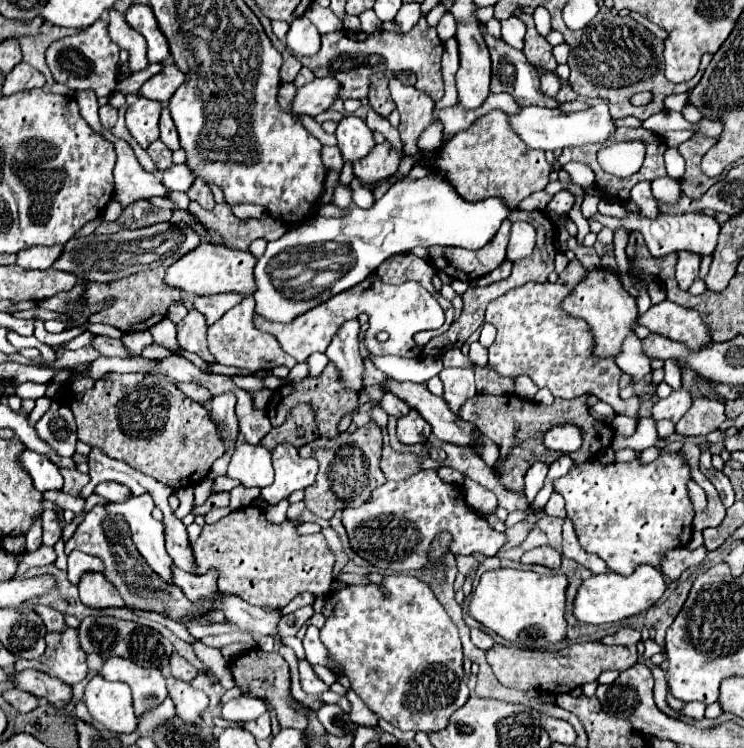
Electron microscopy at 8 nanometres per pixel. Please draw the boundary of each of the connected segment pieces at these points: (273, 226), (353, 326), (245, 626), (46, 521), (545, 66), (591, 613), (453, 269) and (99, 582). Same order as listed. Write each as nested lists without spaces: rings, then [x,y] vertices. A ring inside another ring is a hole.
[[[191,202],[189,212],[201,218],[205,226],[219,232],[225,238],[225,244],[235,250],[249,250],[249,244],[257,238],[265,240],[277,240],[287,230],[281,220],[275,220],[273,216],[267,216],[263,220],[239,220],[231,212],[229,204],[215,204],[213,212],[203,210],[195,202]]]
[[[349,320],[341,324],[339,332],[333,336],[327,352],[329,360],[341,370],[341,378],[345,386],[361,392],[361,376],[363,376],[363,358],[359,354],[359,322]]]
[[[219,594],[219,596],[221,596],[223,612],[229,622],[237,624],[243,632],[251,632],[255,636],[273,636],[275,642],[281,644],[277,622],[283,614],[279,610],[263,610],[229,594]]]
[[[46,509],[42,514],[42,543],[48,546],[54,546],[61,537],[56,513],[53,510]]]
[[[517,8],[513,12],[517,18],[521,18],[521,22],[527,26],[527,34],[525,34],[525,46],[523,46],[523,54],[527,56],[527,62],[535,68],[535,70],[547,70],[553,72],[557,68],[557,62],[551,54],[551,44],[537,34],[535,24],[533,24],[533,16],[521,12],[521,8]]]
[[[647,564],[639,566],[631,576],[621,576],[615,572],[597,574],[597,576],[583,580],[583,584],[579,586],[577,596],[573,600],[573,616],[579,622],[597,624],[597,626],[627,620],[627,618],[651,608],[661,598],[665,588],[667,588],[667,584],[663,580],[661,570],[655,566],[647,566]]]
[[[505,220],[499,228],[499,234],[495,234],[495,238],[491,240],[491,244],[487,244],[479,252],[471,252],[465,248],[435,246],[435,248],[429,248],[431,252],[429,260],[437,270],[447,272],[447,276],[471,282],[475,278],[489,274],[505,260],[509,232],[511,232],[511,222]]]
[[[91,572],[85,574],[79,582],[79,596],[81,602],[93,610],[105,610],[105,608],[123,608],[127,606],[123,598],[119,596],[117,588],[105,580],[103,574]]]

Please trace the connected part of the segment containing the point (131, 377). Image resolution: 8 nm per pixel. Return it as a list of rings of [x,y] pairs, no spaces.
[[[109,374],[109,380],[95,382],[95,386],[83,394],[73,394],[69,392],[69,388],[65,388],[61,398],[69,402],[75,414],[77,434],[81,442],[101,448],[109,458],[121,460],[175,490],[199,484],[201,478],[209,474],[211,464],[225,452],[225,448],[221,448],[217,428],[207,416],[207,410],[199,402],[183,396],[183,392],[179,392],[179,388],[175,388],[173,384],[167,384],[167,388],[147,388],[141,384],[141,374]]]

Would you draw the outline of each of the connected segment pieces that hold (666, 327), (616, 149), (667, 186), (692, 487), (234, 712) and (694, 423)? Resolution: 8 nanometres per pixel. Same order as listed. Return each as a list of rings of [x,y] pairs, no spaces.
[[[669,300],[651,306],[647,314],[639,318],[639,324],[647,326],[653,334],[683,342],[689,350],[699,350],[713,342],[707,324],[695,310],[687,310]]]
[[[641,140],[631,142],[615,142],[597,152],[599,166],[613,176],[627,178],[635,174],[645,158],[645,144]]]
[[[663,176],[659,180],[653,180],[651,182],[651,190],[653,190],[653,196],[657,200],[663,200],[667,204],[675,204],[681,196],[681,188],[677,180],[669,178],[669,176]]]
[[[691,480],[691,482],[687,484],[687,488],[689,488],[689,498],[693,500],[695,512],[705,510],[705,508],[707,508],[707,496],[705,496],[705,492],[701,490],[701,486],[699,486],[695,480]]]
[[[239,696],[239,698],[223,704],[221,718],[229,720],[229,722],[247,722],[247,720],[257,720],[265,710],[267,708],[259,698]]]
[[[699,398],[699,400],[693,400],[691,408],[677,422],[675,432],[679,436],[701,436],[701,434],[709,434],[709,432],[717,430],[717,426],[723,420],[725,420],[723,402]]]

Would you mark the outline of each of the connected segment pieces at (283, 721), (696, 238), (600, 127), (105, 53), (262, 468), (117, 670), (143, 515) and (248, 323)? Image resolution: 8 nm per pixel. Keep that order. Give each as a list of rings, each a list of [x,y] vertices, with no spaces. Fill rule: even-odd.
[[[253,648],[245,656],[231,662],[231,674],[233,674],[235,684],[241,690],[251,690],[259,698],[265,698],[265,700],[269,700],[273,704],[281,728],[297,728],[297,730],[307,728],[307,720],[301,714],[297,714],[295,710],[289,708],[289,698],[287,698],[289,696],[289,686],[291,686],[289,666],[287,666],[287,662],[281,658],[281,654],[277,650],[267,654],[261,648]]]
[[[693,212],[677,214],[677,216],[659,214],[657,218],[645,218],[641,214],[629,214],[625,218],[615,218],[597,213],[589,218],[589,221],[598,221],[604,227],[612,230],[619,226],[623,226],[627,230],[639,230],[653,256],[667,256],[671,252],[681,252],[681,250],[693,252],[699,256],[707,256],[707,254],[713,254],[713,250],[717,246],[717,236],[719,236],[719,222],[715,218],[711,218],[707,214],[693,214]]]
[[[605,102],[585,110],[585,112],[561,112],[551,108],[539,108],[539,106],[527,106],[519,108],[517,114],[507,116],[511,130],[517,132],[517,136],[531,148],[537,150],[557,150],[565,146],[583,146],[583,144],[601,144],[609,138],[609,134],[615,130],[613,118],[609,116],[609,108]]]
[[[97,20],[93,26],[81,30],[75,36],[61,38],[47,48],[47,66],[55,82],[69,86],[71,90],[95,90],[97,96],[109,96],[117,86],[117,64],[119,64],[119,46],[109,38],[107,22]]]
[[[247,442],[237,444],[227,476],[239,480],[245,488],[265,488],[273,480],[273,466],[271,466],[271,452],[263,446],[251,446]]]
[[[107,658],[99,674],[105,680],[119,680],[129,684],[137,718],[147,710],[153,710],[168,696],[167,682],[159,668],[141,668],[125,658]]]
[[[143,494],[133,496],[123,504],[109,502],[104,506],[109,514],[125,516],[127,524],[131,526],[131,540],[137,546],[139,554],[157,576],[161,576],[167,584],[173,584],[173,560],[165,552],[163,524],[151,516],[155,508],[153,498],[149,494]]]
[[[245,296],[235,308],[225,312],[223,318],[217,320],[217,324],[213,324],[207,330],[209,350],[215,356],[215,360],[219,364],[225,364],[225,366],[247,368],[247,370],[253,370],[253,372],[259,372],[259,370],[269,372],[269,370],[273,370],[275,366],[281,366],[281,364],[287,366],[287,368],[293,368],[297,362],[281,350],[275,336],[265,334],[265,332],[261,332],[253,326],[253,314],[255,314],[255,300],[253,300],[253,296]]]

